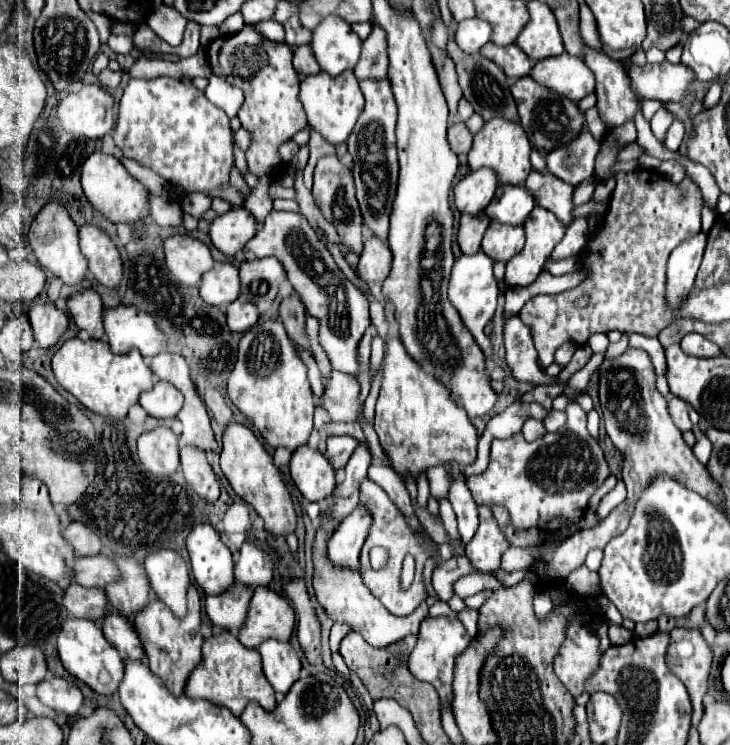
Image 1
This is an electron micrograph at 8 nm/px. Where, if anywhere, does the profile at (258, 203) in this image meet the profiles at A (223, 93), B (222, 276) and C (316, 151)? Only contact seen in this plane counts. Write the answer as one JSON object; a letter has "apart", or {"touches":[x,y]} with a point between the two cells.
{"A":"apart","B":"apart","C":"apart"}

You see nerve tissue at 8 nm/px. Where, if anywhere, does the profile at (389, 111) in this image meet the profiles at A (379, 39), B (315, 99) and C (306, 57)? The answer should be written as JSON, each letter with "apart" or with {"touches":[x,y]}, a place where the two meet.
{"A":{"touches":[372,79]},"B":{"touches":[360,113]},"C":"apart"}

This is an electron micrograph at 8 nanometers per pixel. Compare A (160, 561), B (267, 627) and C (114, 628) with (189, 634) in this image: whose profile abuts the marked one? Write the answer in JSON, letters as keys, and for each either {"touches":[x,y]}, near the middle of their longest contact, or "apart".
{"A":{"touches":[169,607]},"B":"apart","C":{"touches":[139,639]}}

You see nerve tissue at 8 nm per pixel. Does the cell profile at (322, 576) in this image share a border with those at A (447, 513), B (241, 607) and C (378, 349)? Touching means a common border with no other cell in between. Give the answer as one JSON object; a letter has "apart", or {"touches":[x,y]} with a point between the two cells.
{"A":"apart","B":"apart","C":"apart"}

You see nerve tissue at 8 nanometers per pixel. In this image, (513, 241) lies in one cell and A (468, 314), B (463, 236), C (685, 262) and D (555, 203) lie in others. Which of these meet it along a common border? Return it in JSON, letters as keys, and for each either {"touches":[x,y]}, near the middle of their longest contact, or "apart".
{"A":{"touches":[487,256]},"B":{"touches":[483,235]},"C":"apart","D":"apart"}

